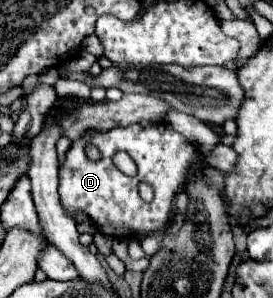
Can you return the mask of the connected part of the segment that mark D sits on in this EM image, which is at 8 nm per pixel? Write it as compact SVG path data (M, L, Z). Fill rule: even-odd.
M160 123L156 127L150 127L150 125L128 125L128 127L116 127L116 129L110 129L106 133L96 133L96 131L90 131L84 139L76 141L68 153L66 153L66 159L60 167L60 201L66 209L72 209L72 211L84 211L96 225L96 229L108 237L116 237L116 239L126 239L126 237L134 237L138 233L146 233L146 231L164 231L174 215L174 201L176 201L176 195L184 189L184 185L188 183L188 177L190 177L190 169L194 165L198 157L198 149L186 141L180 133L174 133L172 127L168 127L166 123ZM86 143L94 143L102 157L98 161L92 161L88 159L84 147ZM116 151L126 151L136 167L138 167L138 173L134 177L128 177L124 175L114 163L112 163L112 155ZM140 183L148 183L152 189L154 189L154 199L152 201L144 201L140 195L138 195L138 185Z

